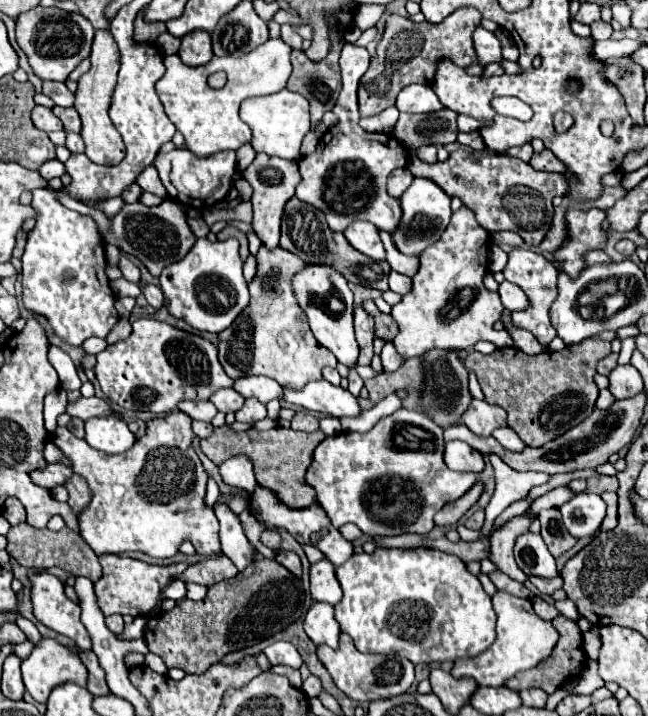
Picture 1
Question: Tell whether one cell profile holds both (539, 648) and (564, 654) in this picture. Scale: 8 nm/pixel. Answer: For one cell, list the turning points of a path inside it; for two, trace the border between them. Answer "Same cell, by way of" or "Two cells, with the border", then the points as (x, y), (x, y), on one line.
Two cells, with the border (513, 678), (523, 671), (533, 669), (533, 667), (547, 659), (551, 653), (554, 653), (555, 647), (559, 642), (560, 631), (553, 627), (551, 621)

